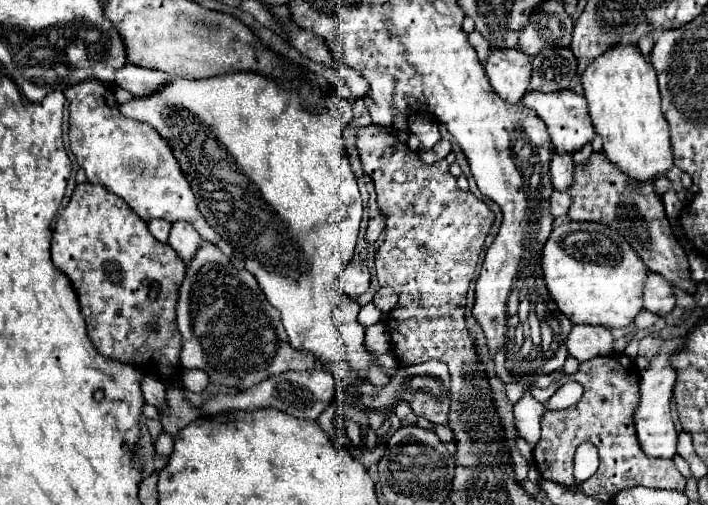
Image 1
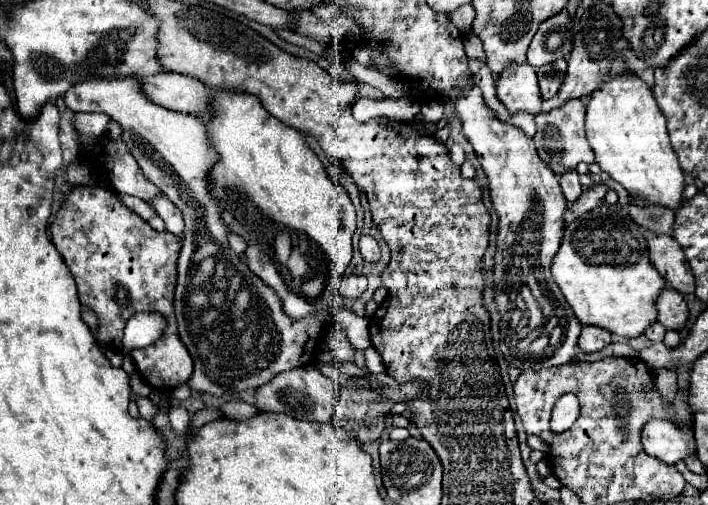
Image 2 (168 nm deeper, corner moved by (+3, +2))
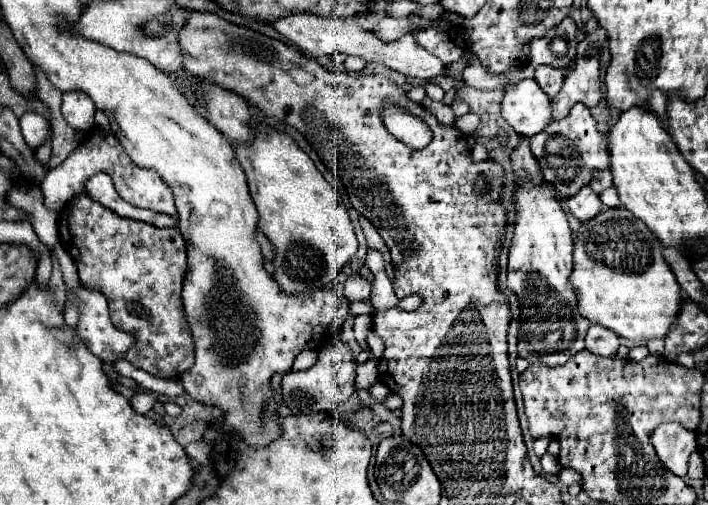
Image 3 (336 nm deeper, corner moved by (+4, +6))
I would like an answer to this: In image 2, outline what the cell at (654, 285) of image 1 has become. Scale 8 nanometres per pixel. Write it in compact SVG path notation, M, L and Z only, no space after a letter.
M666 287L658 299L658 321L668 331L680 331L686 325L688 315L690 315L690 309L682 293Z

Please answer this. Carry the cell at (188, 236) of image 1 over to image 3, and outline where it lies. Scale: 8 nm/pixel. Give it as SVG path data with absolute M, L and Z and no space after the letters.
M93 127L87 137L83 139L83 143L55 169L49 169L45 173L45 179L41 183L41 191L43 191L43 199L45 199L45 205L47 209L51 211L61 211L61 207L65 203L69 203L75 195L79 193L85 193L83 187L87 183L89 177L93 177L95 173L99 171L107 171L113 181L115 181L115 189L117 193L129 201L131 205L135 207L143 207L143 209L151 209L151 211L157 211L157 213L165 213L165 215L173 215L177 217L177 207L173 203L173 193L169 189L169 185L165 185L165 181L161 181L161 177L155 173L155 171L149 171L149 169L139 169L131 163L131 159L125 155L125 149L123 145L119 143L119 139L111 133L103 133L101 129Z

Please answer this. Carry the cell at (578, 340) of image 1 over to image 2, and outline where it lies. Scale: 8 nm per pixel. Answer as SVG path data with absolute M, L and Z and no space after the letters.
M586 325L582 327L582 335L578 339L578 345L586 351L586 353L596 353L602 351L606 345L610 345L610 331L602 329L602 327L594 327L594 325Z

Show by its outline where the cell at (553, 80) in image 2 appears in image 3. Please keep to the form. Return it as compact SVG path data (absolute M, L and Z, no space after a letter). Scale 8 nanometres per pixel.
M543 65L543 67L539 67L539 69L535 71L535 81L539 83L539 87L541 87L549 97L553 97L553 95L557 95L557 91L559 91L561 85L563 85L563 69Z

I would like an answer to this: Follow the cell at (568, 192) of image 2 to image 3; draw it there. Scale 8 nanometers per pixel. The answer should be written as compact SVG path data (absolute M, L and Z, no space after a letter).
M581 187L581 191L577 195L571 195L571 199L565 199L565 203L571 215L579 221L587 221L601 211L601 199L589 187Z

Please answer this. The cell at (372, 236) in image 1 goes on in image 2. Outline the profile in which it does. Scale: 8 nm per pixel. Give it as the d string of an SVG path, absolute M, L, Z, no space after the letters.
M364 235L364 237L360 239L360 253L362 253L364 261L370 261L370 263L380 261L380 247L378 247L376 239L372 239L372 237L368 237L368 235Z

